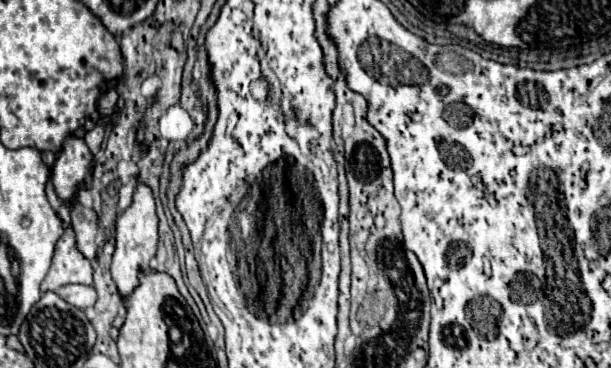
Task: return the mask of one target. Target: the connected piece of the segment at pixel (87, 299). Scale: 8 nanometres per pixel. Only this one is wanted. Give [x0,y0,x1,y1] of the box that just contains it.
[56,284,96,310]

